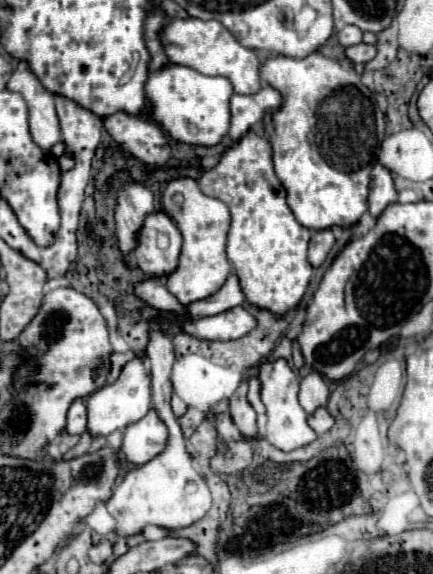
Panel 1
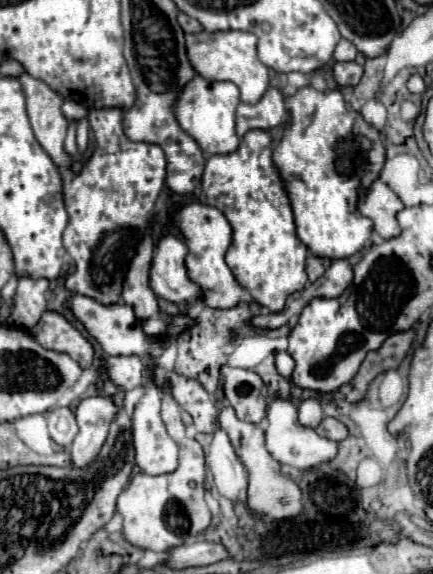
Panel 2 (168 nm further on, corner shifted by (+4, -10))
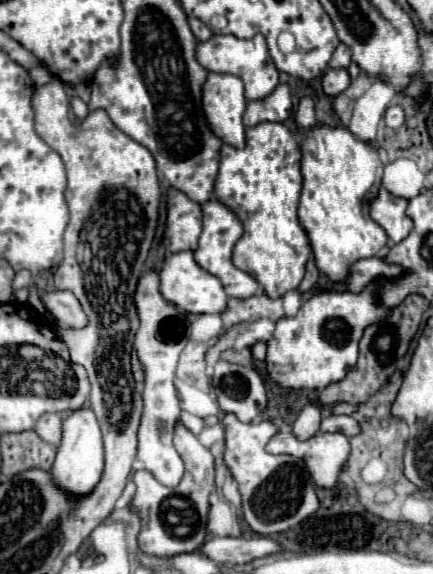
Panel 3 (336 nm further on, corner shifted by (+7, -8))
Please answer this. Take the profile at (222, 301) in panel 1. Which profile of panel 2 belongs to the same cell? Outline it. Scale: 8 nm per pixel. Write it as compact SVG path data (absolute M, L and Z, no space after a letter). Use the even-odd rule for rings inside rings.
M75 294L71 300L69 300L69 308L73 310L73 314L83 322L83 326L89 330L89 334L101 344L103 352L109 354L109 356L119 356L119 354L135 354L135 356L141 356L141 358L159 358L183 332L187 332L193 324L195 324L195 318L191 318L189 314L175 314L169 318L169 324L165 328L165 332L157 338L153 336L147 336L143 332L143 322L137 320L135 316L135 310L133 306L125 304L125 302L115 302L115 304L101 304L93 298L87 298L87 296L79 296Z

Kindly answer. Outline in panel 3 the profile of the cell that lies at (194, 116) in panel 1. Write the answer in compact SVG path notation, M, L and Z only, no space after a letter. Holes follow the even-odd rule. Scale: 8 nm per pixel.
M208 74L208 82L204 84L204 114L208 114L208 124L216 130L216 136L222 138L224 144L244 148L246 146L246 128L242 124L242 116L246 110L244 82L232 74Z

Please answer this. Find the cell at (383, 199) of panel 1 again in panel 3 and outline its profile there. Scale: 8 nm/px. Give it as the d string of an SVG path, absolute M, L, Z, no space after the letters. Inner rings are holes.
M380 188L380 194L376 196L376 202L372 202L372 220L376 220L388 234L392 242L402 242L410 230L412 220L406 214L408 200L392 196L388 190Z

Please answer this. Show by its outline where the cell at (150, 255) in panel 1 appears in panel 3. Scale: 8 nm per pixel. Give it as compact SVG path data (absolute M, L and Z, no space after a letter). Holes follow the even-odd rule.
M180 252L180 254L172 254L160 270L160 290L162 296L172 302L174 306L192 312L192 314L220 314L226 310L228 306L228 296L224 292L224 286L220 282L220 278L216 278L214 274L206 272L204 268L198 266L198 262L194 260L192 252Z

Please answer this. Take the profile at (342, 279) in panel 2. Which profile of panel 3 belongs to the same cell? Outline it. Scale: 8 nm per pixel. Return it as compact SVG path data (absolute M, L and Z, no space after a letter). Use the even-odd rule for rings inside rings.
M364 258L360 262L356 262L350 268L350 278L348 278L348 286L352 292L360 292L366 284L384 278L384 280L396 280L402 278L406 274L404 266L398 264L388 264L382 258Z

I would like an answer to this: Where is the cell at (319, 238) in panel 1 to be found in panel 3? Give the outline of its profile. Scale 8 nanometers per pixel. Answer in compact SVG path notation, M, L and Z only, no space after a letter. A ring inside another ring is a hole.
M310 258L308 266L306 266L306 276L304 276L302 284L300 284L300 292L308 292L308 290L312 290L312 288L316 286L316 282L318 282L318 276L320 276L320 272L318 272L314 260Z

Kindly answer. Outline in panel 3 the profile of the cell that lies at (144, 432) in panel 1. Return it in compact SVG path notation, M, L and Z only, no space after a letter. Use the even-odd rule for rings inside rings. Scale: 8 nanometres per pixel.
M144 272L144 278L140 278L140 286L136 290L134 300L140 314L140 330L134 338L134 346L146 370L146 388L142 394L144 410L138 430L138 460L164 486L178 486L184 474L184 464L172 444L174 426L180 420L180 400L178 400L174 370L178 364L178 356L188 342L190 322L184 312L180 312L174 304L162 298L160 280L156 272Z

